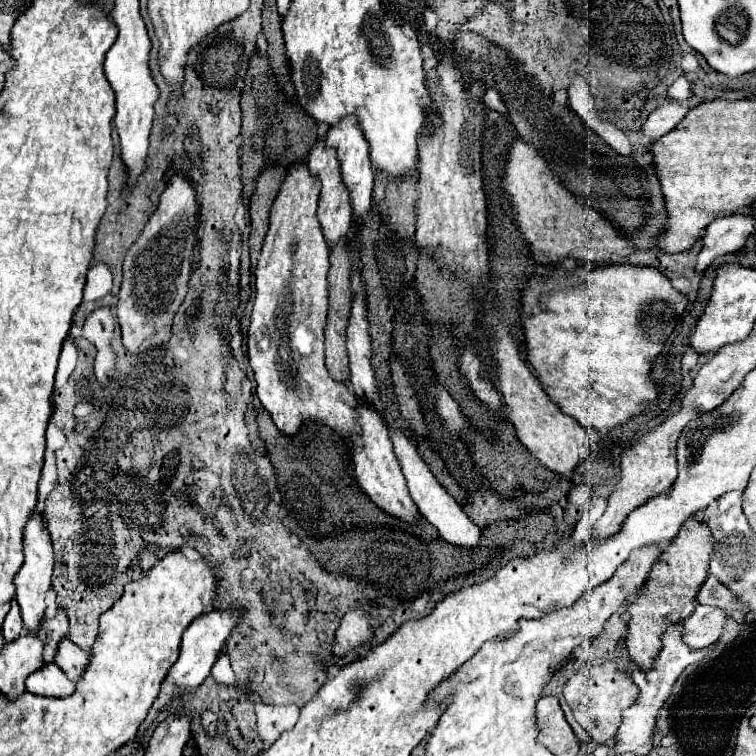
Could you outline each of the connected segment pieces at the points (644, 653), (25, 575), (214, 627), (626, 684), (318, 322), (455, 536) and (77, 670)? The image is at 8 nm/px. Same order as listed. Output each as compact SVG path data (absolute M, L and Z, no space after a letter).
M689 516L685 524L681 526L681 532L669 542L669 546L663 550L663 556L653 564L649 572L649 580L641 588L641 594L627 606L629 612L629 622L627 622L627 650L635 664L641 668L649 668L653 662L653 656L661 648L661 634L665 628L673 622L685 620L693 610L693 600L697 596L699 586L707 578L707 562L713 552L713 542L711 542L711 532L709 526L699 520L697 516Z
M37 514L29 516L25 524L25 532L23 532L23 556L25 560L17 572L17 578L13 580L17 588L15 600L21 606L21 616L23 616L27 630L35 632L45 614L45 596L51 586L51 574L53 574L53 546L51 546L51 536L47 530L45 516L37 516Z
M229 608L229 610L213 610L213 612L207 612L199 618L195 618L191 622L191 626L185 630L183 634L183 642L181 642L181 654L179 654L179 660L173 664L173 668L169 670L167 674L167 680L161 684L161 692L157 696L157 700L153 702L151 710L149 710L149 716L147 720L141 724L141 734L147 730L147 726L157 718L157 712L173 698L173 696L183 696L191 690L195 690L211 672L215 660L219 658L221 654L221 648L225 644L225 640L229 638L229 634L233 632L233 628L237 626L237 620L243 616L243 608Z
M615 662L585 664L575 674L571 674L569 682L563 688L563 694L577 722L589 732L589 736L593 740L597 738L599 744L607 744L609 748L613 748L611 744L615 742L615 734L617 734L615 728L619 728L619 724L622 724L622 712L637 698L637 686L627 672L621 672L617 668Z
M293 166L291 172L287 172L287 178L283 180L279 196L273 202L269 232L265 236L265 244L255 268L255 302L249 324L247 354L257 380L257 396L281 432L291 436L297 434L305 420L319 420L337 430L343 436L343 440L349 442L349 438L355 432L359 432L359 426L355 422L357 412L353 410L357 398L347 384L337 384L337 380L329 378L329 372L325 368L323 326L327 316L329 250L323 240L321 226L317 222L317 196L319 184L313 176L309 176L307 166Z
M389 426L389 434L391 434L391 442L393 442L393 452L401 464L401 470L407 478L407 486L411 492L413 502L417 504L421 516L425 516L439 532L439 536L451 544L457 546L465 546L465 548L475 548L479 544L479 526L475 526L463 512L463 508L459 506L459 502L437 482L437 478L433 476L433 472L429 470L429 466L423 462L423 458L419 456L415 444L405 436L403 430Z
M65 638L57 646L55 664L63 668L63 672L67 674L69 680L77 682L81 678L81 674L85 672L85 666L89 664L89 654L83 652L81 648L77 648L69 638Z

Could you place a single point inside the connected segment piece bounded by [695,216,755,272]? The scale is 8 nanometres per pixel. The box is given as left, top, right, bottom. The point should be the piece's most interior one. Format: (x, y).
(725, 235)

